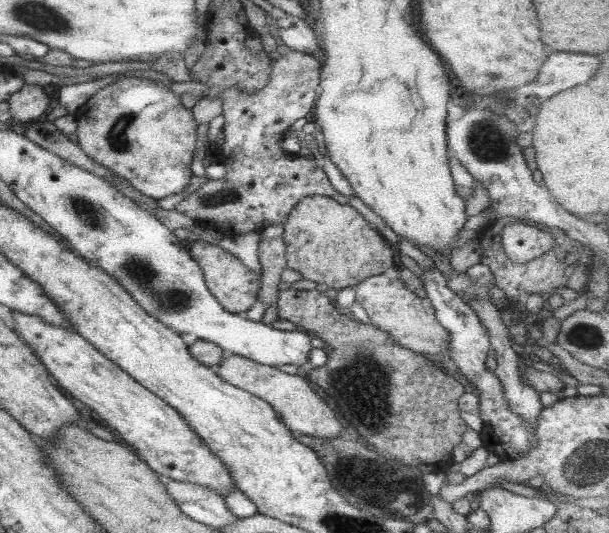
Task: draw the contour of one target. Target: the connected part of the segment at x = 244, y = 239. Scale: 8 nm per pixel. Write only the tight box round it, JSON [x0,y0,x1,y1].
[210,232,261,275]

